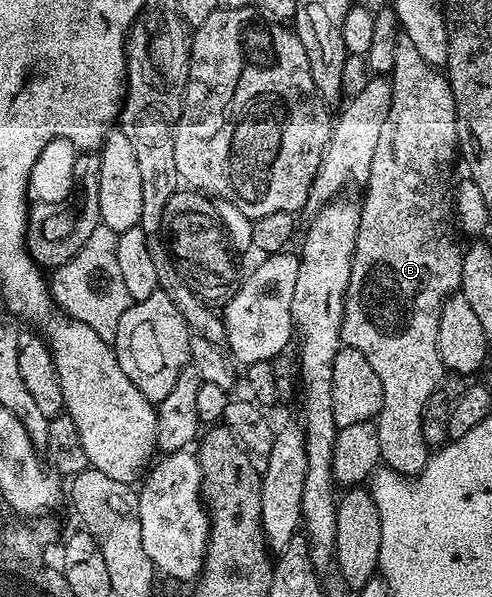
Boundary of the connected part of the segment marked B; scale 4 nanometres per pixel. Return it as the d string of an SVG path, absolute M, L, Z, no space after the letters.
M399 33L396 40L396 60L394 67L388 75L392 88L392 108L388 108L388 120L384 120L384 128L380 132L380 140L376 140L376 152L372 156L370 180L365 183L366 199L360 202L360 224L356 236L356 248L352 256L352 276L348 276L348 292L344 300L344 320L342 321L342 341L345 345L356 348L356 352L364 355L364 360L372 364L376 376L380 376L380 388L384 388L382 407L377 416L378 435L380 436L380 452L382 462L390 465L389 469L396 474L416 476L426 466L428 447L422 431L422 417L424 404L428 404L428 396L436 392L436 388L444 377L444 367L440 360L440 352L436 348L436 332L440 324L440 312L444 308L447 298L455 293L462 284L462 256L463 243L458 243L459 235L456 233L456 215L454 213L454 192L456 177L454 178L454 161L460 158L458 149L458 109L454 103L454 93L449 81L441 69L435 68L420 56L416 44L408 40L408 36Z

